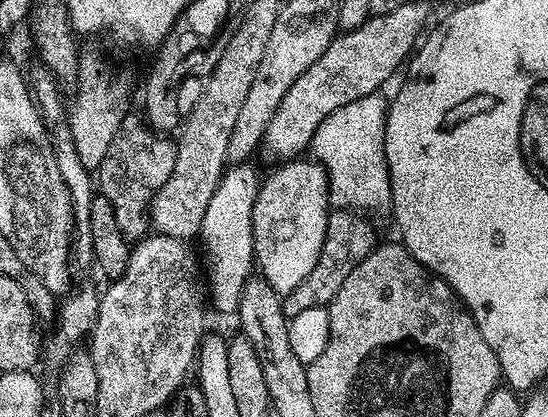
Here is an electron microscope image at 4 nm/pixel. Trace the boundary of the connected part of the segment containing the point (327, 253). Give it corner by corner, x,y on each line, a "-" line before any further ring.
330,210
323,249
319,261
315,261
315,269
307,273
307,281
303,281
299,289
295,289
281,300
286,319
293,319
299,313
307,313
307,309
328,308
335,293
339,293
339,285
347,281
347,273
351,273
351,269
355,269
355,265
359,265
359,261
363,261
363,257
367,257
377,246
379,236
373,232
372,225
365,219
368,218
351,211

